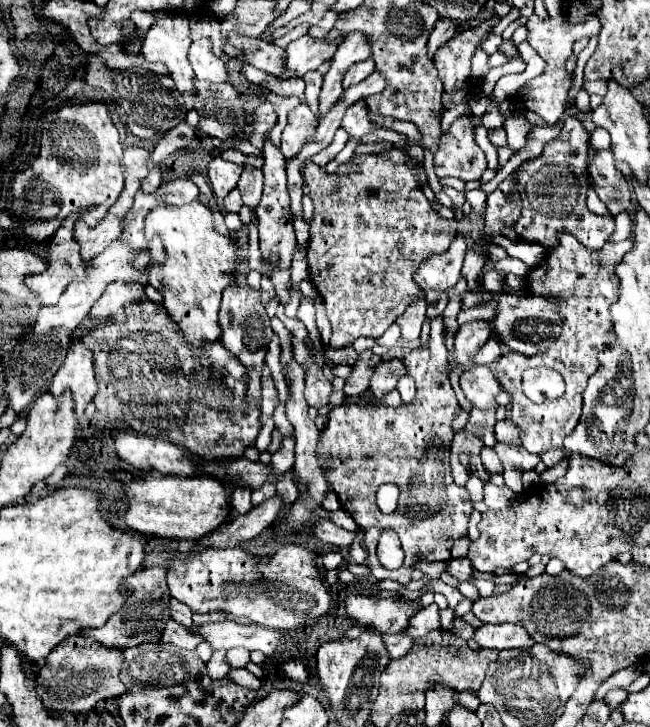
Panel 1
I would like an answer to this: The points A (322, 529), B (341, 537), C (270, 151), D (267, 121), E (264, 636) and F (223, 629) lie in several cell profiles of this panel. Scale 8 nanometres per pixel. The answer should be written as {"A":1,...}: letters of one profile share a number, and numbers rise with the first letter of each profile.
{"A":1,"B":1,"C":2,"D":3,"E":4,"F":4}

